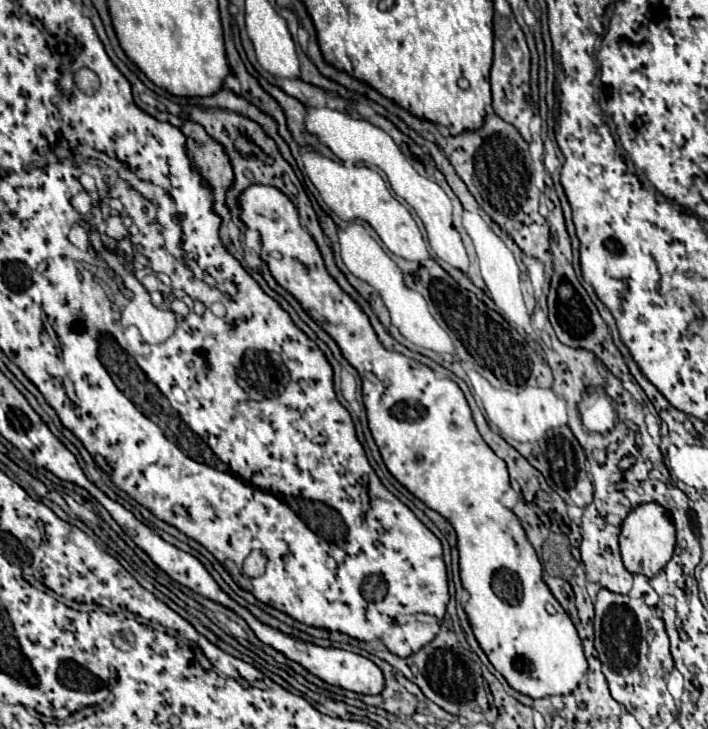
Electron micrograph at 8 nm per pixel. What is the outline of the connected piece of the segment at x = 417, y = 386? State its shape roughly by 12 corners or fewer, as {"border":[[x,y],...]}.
{"border":[[275,186],[259,256],[359,372],[387,470],[453,526],[465,614],[513,690],[573,692],[581,638],[501,502],[461,388],[383,348]]}

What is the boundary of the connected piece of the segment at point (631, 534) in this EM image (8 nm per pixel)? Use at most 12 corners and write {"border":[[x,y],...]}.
{"border":[[663,506],[623,520],[619,550],[631,574],[653,578],[673,556],[675,526]]}

